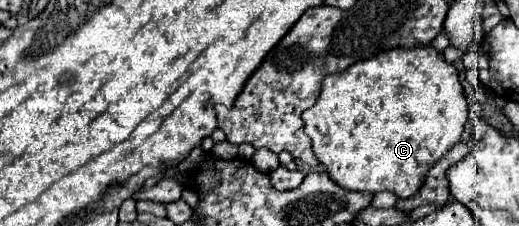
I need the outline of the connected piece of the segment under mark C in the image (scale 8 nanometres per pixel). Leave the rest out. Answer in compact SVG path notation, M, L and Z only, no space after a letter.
M424 44L424 46L416 46L416 48L392 48L392 50L380 52L380 54L372 56L364 62L358 62L358 64L350 66L348 70L342 70L340 74L326 76L322 82L322 90L320 90L316 104L312 108L304 110L302 120L304 120L304 132L312 140L312 148L314 148L316 158L326 166L330 178L336 184L340 184L346 190L358 190L358 192L370 192L372 194L388 190L388 192L398 194L400 198L410 198L422 186L424 176L428 172L428 166L432 166L432 162L438 162L448 152L448 146L456 144L462 138L464 124L466 124L466 98L464 98L456 68L450 62L446 62L444 54L434 50L432 44Z

